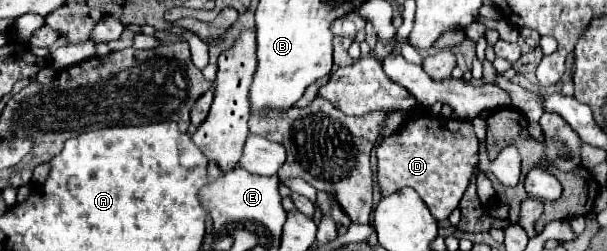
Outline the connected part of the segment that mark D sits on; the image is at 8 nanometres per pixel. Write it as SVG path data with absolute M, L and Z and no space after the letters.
M421 109L407 117L395 135L389 135L379 143L377 161L381 195L391 195L401 187L413 187L429 207L431 215L441 221L457 209L471 183L479 163L479 143L471 121L433 117L429 111Z

